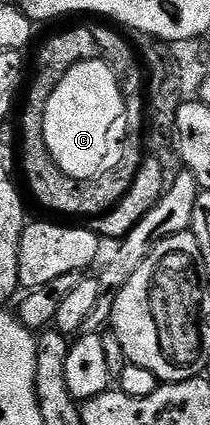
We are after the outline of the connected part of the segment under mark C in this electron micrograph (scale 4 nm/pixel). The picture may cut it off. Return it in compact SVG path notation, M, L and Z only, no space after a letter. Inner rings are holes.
M86 61L71 66L71 70L59 80L59 86L51 92L43 112L43 134L49 155L53 155L57 167L61 167L65 175L78 181L96 180L96 170L102 164L106 152L106 133L115 118L122 115L124 107L121 91L106 61Z

